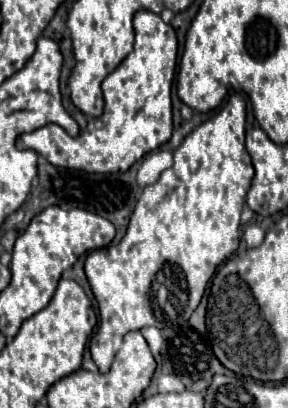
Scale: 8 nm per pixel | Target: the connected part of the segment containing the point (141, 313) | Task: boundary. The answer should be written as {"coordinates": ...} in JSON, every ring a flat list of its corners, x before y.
{"coordinates":[[232,94,214,118,196,126,174,150,174,166,164,170,158,182,142,190,124,238,116,246,106,246,88,254,84,270,100,308,100,326,89,340,90,354,100,372,108,372,126,332,140,330,144,326,162,328,164,322,186,322,200,304,206,284,214,276,216,268,238,248,240,212,254,178,254,166,244,148,244,126,246,104,240,94]]}

